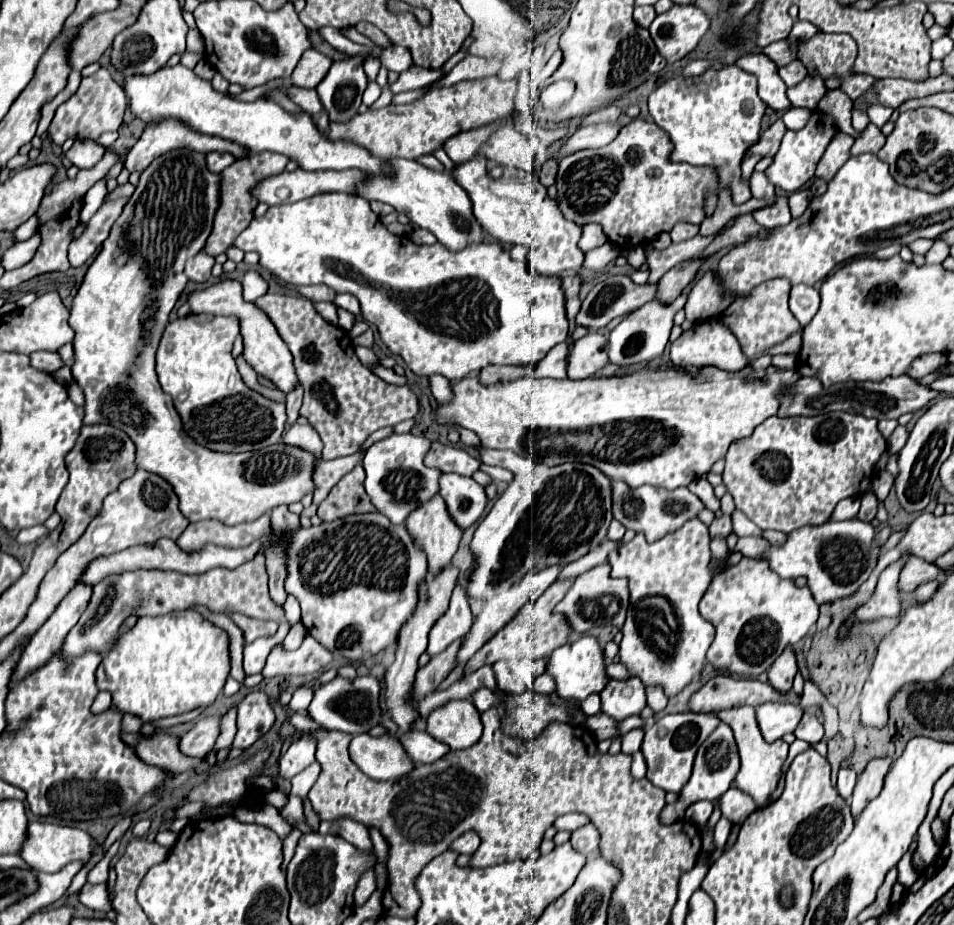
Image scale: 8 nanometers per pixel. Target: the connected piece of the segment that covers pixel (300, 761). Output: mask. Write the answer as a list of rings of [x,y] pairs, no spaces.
[[[301,735],[291,743],[291,747],[279,759],[279,775],[281,777],[295,777],[305,767],[315,761],[315,741],[311,735]]]

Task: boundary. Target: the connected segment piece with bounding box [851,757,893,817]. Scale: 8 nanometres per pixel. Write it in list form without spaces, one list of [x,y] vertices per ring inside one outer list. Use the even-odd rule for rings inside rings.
[[[881,757],[881,759],[873,759],[867,763],[865,771],[859,775],[857,785],[853,789],[853,799],[851,799],[851,813],[857,817],[865,805],[877,797],[883,789],[883,779],[891,767],[891,757]]]

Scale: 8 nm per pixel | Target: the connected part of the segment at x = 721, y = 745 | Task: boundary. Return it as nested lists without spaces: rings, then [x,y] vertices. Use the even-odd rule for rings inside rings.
[[[719,723],[719,727],[699,747],[699,751],[695,755],[695,763],[693,763],[693,775],[691,775],[689,783],[679,791],[679,799],[673,805],[665,805],[665,809],[661,811],[661,823],[671,825],[673,821],[679,821],[681,815],[685,813],[685,809],[697,801],[719,799],[731,787],[737,771],[739,771],[739,753],[737,753],[737,745],[733,739],[733,731],[729,725]]]

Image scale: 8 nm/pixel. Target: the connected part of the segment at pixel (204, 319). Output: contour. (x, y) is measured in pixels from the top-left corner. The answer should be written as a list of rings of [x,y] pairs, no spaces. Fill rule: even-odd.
[[[189,315],[165,327],[157,349],[155,371],[163,391],[173,397],[187,435],[211,451],[257,451],[279,443],[285,429],[285,405],[265,399],[243,383],[231,357],[237,335],[239,321],[233,315]]]

